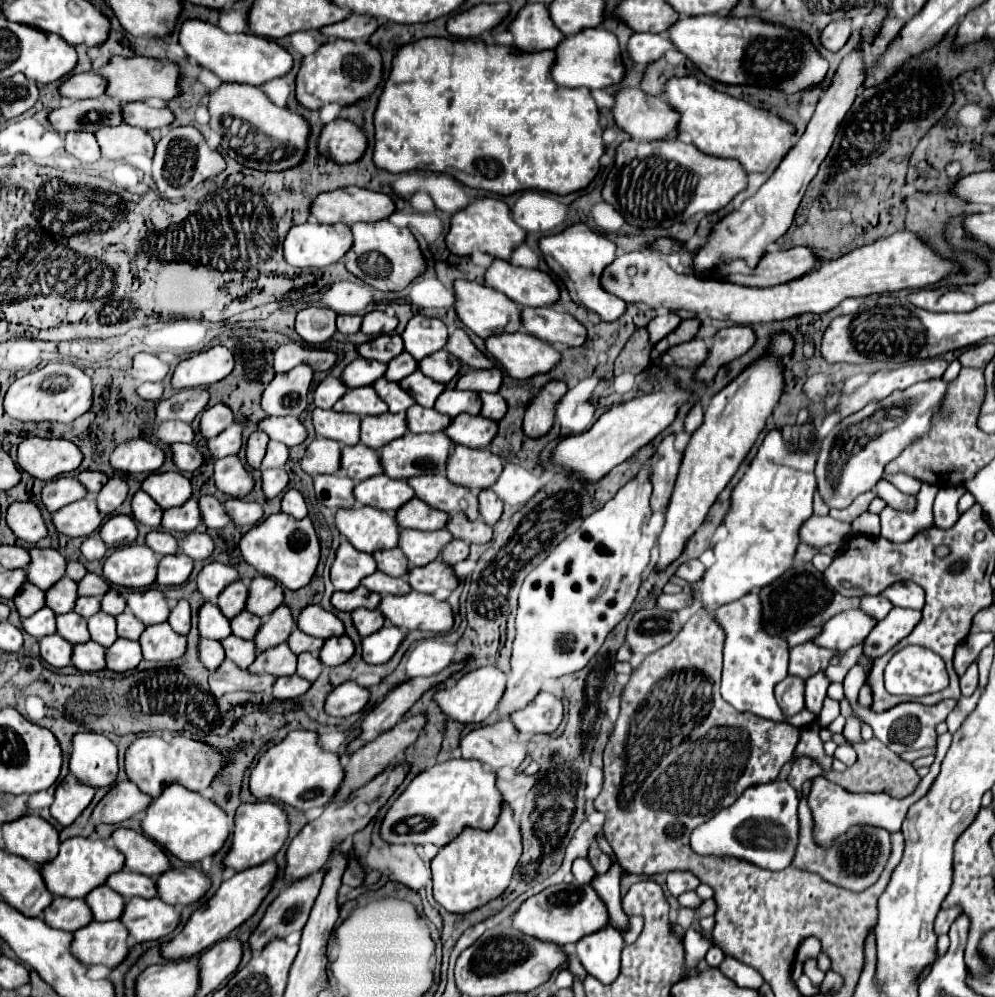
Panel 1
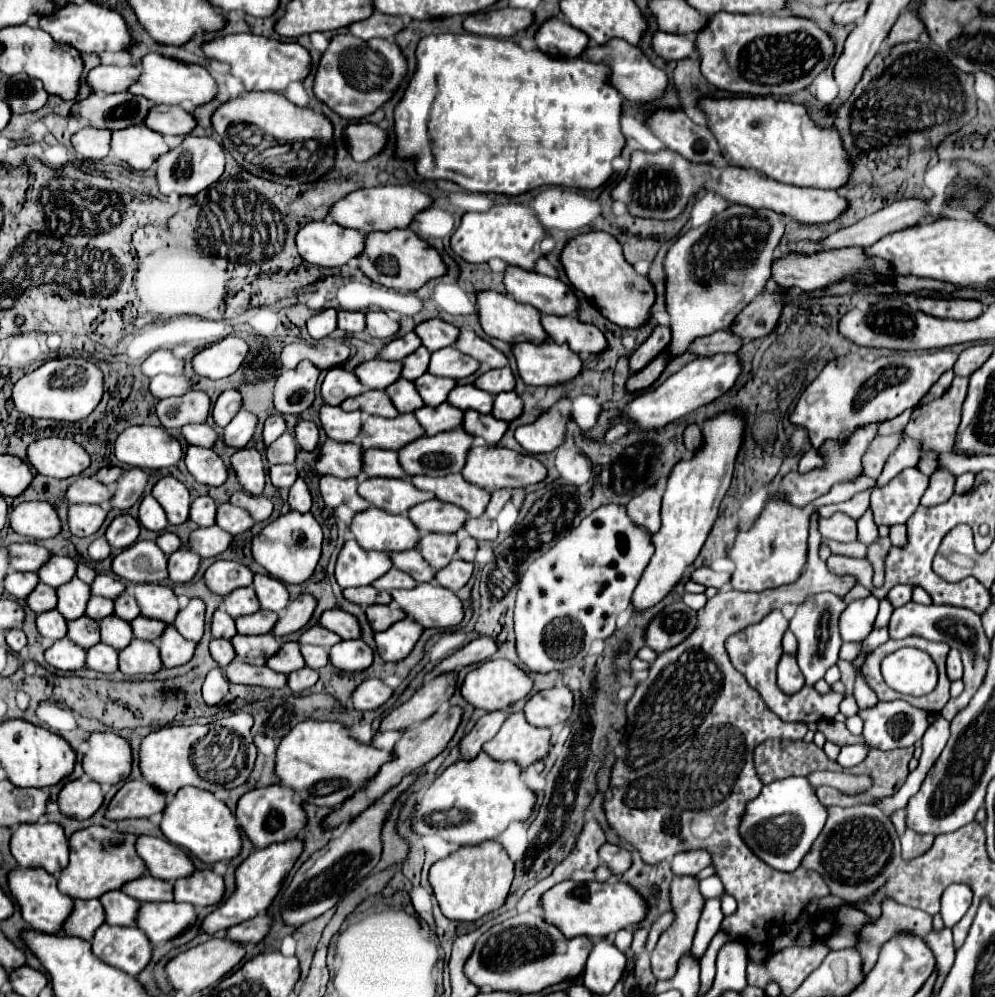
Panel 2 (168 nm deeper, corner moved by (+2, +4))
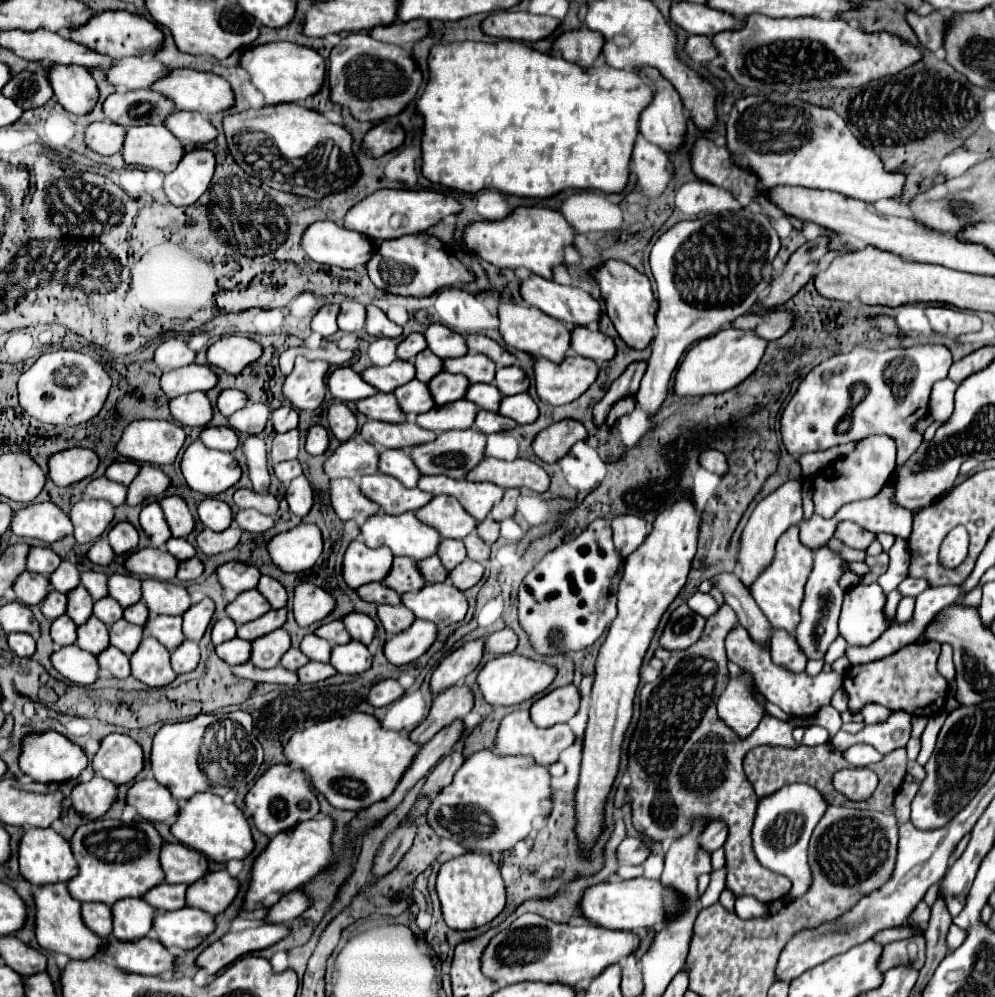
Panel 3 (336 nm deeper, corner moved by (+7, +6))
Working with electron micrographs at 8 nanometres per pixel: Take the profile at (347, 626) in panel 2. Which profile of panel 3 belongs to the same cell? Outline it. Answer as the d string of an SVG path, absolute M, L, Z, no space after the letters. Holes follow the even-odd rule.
M353 611L353 613L347 613L341 621L345 623L345 629L351 635L351 639L361 641L363 645L371 643L373 635L375 635L375 623L373 623L371 617Z

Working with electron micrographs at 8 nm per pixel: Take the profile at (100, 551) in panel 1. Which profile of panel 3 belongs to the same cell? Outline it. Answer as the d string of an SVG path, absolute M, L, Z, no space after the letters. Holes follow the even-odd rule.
M97 539L93 545L91 545L91 549L87 551L87 559L91 561L91 563L97 563L97 565L109 565L109 561L113 559L113 549L111 549L111 545L109 545L109 541L107 539Z

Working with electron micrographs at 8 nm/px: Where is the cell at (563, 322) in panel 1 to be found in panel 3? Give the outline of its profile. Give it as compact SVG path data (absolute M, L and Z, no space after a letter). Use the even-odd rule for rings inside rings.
M589 325L573 327L569 345L577 355L589 357L593 361L609 361L615 355L613 339L601 333L597 327L591 329Z

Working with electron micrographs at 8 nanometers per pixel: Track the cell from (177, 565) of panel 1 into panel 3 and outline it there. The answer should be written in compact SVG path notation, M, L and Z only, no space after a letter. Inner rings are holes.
M193 557L193 559L187 559L187 561L181 561L181 563L179 563L177 579L179 579L179 581L193 581L193 579L197 579L201 573L203 573L203 563L201 563L197 557Z

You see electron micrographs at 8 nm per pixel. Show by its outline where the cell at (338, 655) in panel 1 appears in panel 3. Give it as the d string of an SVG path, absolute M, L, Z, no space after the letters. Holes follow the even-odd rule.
M351 641L347 645L333 647L329 663L337 673L363 673L371 667L371 653L363 643Z

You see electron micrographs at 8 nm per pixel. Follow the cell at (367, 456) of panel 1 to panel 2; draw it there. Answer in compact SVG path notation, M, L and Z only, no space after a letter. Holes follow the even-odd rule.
M368 449L364 451L364 473L370 477L396 477L396 479L410 479L398 459L398 451L384 451L384 449Z

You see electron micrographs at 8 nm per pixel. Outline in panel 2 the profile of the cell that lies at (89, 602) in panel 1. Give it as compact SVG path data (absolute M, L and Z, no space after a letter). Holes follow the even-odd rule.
M92 597L88 601L86 615L90 619L96 619L96 621L100 621L104 617L110 617L110 615L114 615L114 601L106 599L106 597Z

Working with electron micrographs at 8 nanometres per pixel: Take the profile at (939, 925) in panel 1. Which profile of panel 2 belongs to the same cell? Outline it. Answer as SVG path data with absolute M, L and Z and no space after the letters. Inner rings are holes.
M954 883L942 893L942 919L946 927L954 927L968 911L972 903L972 889L964 883Z

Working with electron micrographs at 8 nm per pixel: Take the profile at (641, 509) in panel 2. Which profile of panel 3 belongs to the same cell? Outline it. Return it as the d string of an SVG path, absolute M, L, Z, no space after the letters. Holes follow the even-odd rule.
M617 515L611 521L613 541L623 555L633 553L647 537L647 521L637 515Z

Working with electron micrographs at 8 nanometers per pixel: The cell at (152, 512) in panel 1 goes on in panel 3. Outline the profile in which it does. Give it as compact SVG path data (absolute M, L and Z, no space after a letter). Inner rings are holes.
M151 501L151 503L143 505L139 521L141 521L143 531L149 535L153 547L163 547L167 537L171 537L171 531L167 527L167 521L165 521L163 511L161 511L157 501Z

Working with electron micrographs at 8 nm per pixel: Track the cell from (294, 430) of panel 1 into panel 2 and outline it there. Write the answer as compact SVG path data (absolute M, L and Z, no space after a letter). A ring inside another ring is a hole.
M300 421L296 425L296 441L304 451L314 451L318 447L318 427L312 421Z

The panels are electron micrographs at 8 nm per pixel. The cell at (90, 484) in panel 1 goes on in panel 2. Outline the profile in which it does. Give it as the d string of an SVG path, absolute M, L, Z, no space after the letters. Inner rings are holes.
M104 467L96 473L96 479L104 485L114 485L116 479L120 479L120 475L122 475L122 467L110 467L110 469Z

